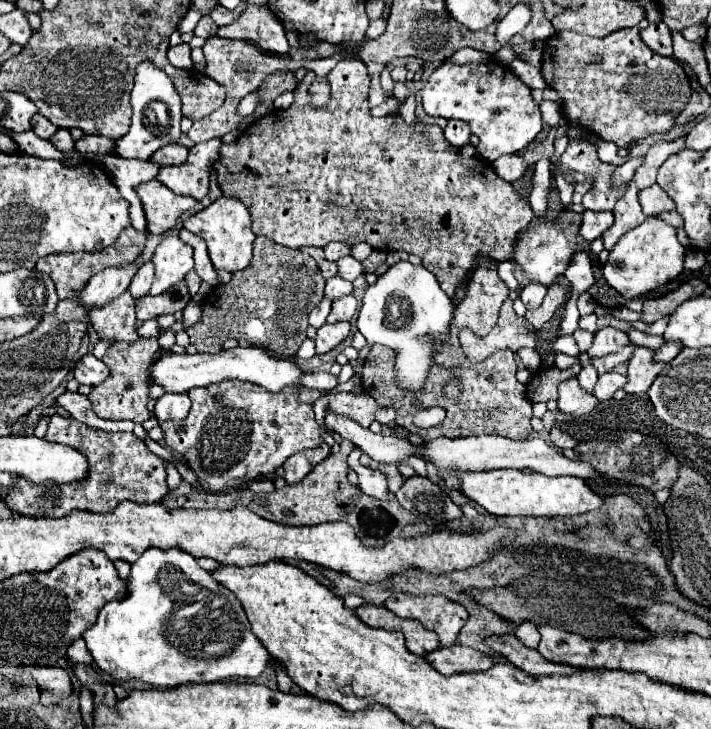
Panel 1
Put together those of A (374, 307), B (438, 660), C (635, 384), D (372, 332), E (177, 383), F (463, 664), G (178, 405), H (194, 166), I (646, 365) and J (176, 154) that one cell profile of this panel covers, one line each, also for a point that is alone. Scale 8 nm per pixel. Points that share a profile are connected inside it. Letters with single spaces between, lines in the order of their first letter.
A D
B F
C I
E
G
H
J

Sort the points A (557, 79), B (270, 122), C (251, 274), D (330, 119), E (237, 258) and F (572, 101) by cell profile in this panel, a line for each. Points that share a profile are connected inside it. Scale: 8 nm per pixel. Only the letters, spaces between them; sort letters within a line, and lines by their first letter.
A F
B D
C
E

